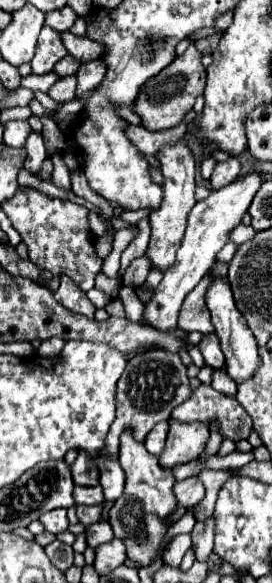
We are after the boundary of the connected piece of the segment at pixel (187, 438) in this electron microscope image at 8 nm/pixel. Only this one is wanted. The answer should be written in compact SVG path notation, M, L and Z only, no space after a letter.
M170 421L170 433L168 433L166 447L160 455L160 465L172 469L176 465L200 457L204 453L208 437L210 437L208 425L200 425L196 421L192 423Z

